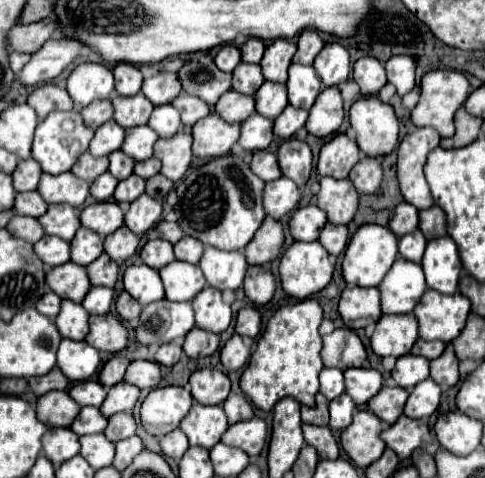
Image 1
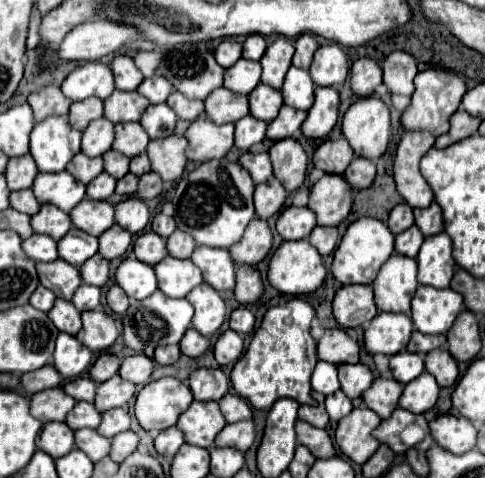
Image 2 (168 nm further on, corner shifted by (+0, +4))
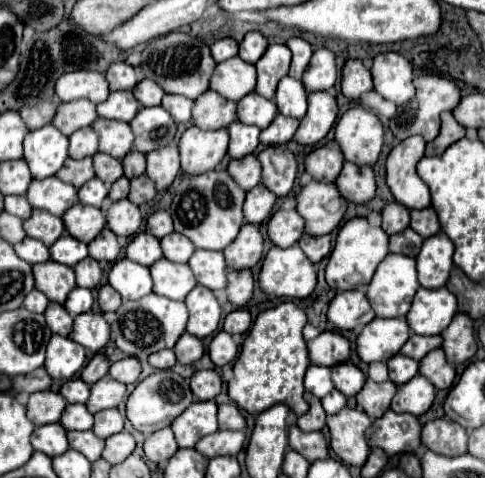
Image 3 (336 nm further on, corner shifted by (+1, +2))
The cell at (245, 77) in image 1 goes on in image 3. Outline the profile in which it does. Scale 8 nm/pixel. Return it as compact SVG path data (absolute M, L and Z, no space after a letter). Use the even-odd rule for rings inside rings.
M239 56L219 62L213 70L209 88L219 92L227 100L241 100L245 94L253 92L255 88L255 66L243 62Z

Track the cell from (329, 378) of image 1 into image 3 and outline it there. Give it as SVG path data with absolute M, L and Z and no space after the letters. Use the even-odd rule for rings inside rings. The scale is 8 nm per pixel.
M311 364L307 368L305 374L305 390L311 392L317 398L323 398L325 394L329 394L333 390L333 382L331 382L331 370L325 366L315 366Z

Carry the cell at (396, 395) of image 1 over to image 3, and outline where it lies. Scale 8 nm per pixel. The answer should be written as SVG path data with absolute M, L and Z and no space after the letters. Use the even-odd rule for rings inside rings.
M367 380L355 398L357 398L357 404L369 414L369 418L375 420L375 418L381 418L389 410L389 404L395 392L397 392L397 386L389 380L383 384Z

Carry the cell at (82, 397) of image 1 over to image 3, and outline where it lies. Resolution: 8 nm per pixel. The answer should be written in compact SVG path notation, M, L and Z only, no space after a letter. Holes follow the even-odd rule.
M81 378L67 380L61 386L61 394L65 396L67 402L81 402L81 404L85 404L87 398L89 398L89 384L85 384Z

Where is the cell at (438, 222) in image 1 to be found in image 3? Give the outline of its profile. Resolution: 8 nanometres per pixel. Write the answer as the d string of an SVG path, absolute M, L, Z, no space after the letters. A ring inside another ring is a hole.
M431 206L423 208L423 210L411 210L411 224L409 226L417 234L421 234L423 238L429 238L429 236L433 236L433 234L437 234L441 230L437 214L435 214L435 210Z

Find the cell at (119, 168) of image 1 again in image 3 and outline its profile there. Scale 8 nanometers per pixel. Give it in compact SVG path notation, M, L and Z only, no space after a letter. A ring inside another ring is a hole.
M97 152L93 156L93 168L95 168L95 176L101 178L107 186L111 186L115 180L119 180L123 176L121 160L115 160L115 158L101 154L101 152Z

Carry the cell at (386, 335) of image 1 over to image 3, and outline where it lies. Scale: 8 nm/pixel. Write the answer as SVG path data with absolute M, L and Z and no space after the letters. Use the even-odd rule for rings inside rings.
M375 318L357 338L357 354L363 362L387 362L409 338L409 326L403 318Z

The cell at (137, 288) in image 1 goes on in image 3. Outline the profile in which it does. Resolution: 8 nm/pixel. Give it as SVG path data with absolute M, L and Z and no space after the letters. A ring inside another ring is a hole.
M129 258L117 260L109 272L109 284L121 294L123 300L139 300L153 288L149 268L131 262Z

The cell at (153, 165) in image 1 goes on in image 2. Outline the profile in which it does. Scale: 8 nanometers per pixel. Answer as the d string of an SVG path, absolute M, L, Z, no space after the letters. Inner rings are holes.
M140 154L140 156L136 156L136 158L130 160L130 172L132 172L132 174L142 176L144 172L150 172L150 170L152 170L152 168L150 168L150 160L148 160L146 154Z

